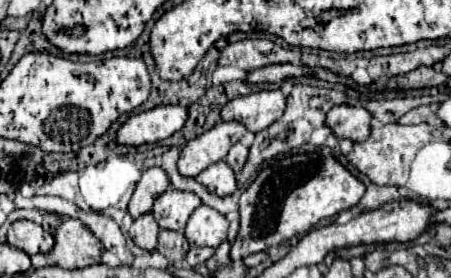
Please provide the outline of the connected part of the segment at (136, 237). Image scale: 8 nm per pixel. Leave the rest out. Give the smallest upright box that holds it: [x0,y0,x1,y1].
[129,214,159,252]

